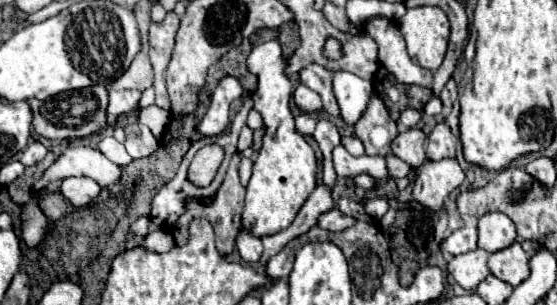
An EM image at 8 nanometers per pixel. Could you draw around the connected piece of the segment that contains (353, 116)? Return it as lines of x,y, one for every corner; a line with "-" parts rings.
335,72
333,92
341,110
341,120
353,126
365,112
373,96
373,86
369,80
363,80
351,72

